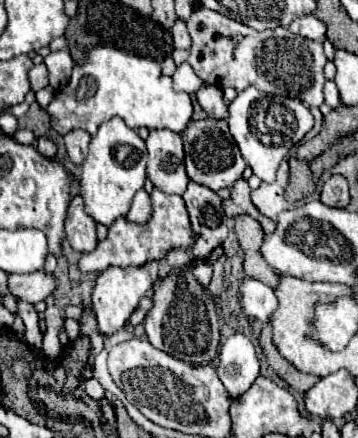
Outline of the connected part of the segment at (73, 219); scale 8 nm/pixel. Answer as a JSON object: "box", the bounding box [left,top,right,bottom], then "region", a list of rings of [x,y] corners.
{"box":[64,195,98,253],"region":[[[80,195],[72,199],[64,227],[66,227],[66,239],[70,241],[72,249],[88,253],[96,247],[98,239],[94,233],[94,219],[84,211],[84,199]]]}

